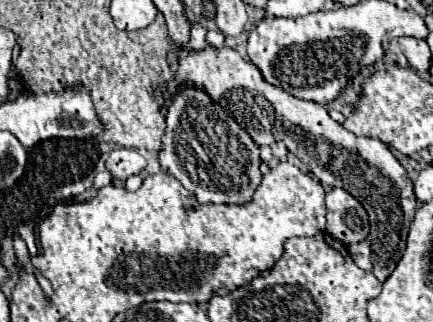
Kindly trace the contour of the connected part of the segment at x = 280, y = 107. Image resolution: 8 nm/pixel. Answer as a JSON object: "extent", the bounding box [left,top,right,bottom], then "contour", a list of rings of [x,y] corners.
{"extent":[161,48,417,282],"contour":[[[205,48],[181,54],[175,78],[161,84],[161,112],[167,112],[171,98],[183,86],[191,86],[209,94],[215,104],[235,118],[235,122],[253,138],[257,146],[283,140],[289,152],[297,154],[323,184],[341,184],[343,190],[353,194],[369,214],[371,232],[363,242],[351,244],[349,254],[359,268],[373,272],[381,282],[391,276],[405,252],[417,198],[413,194],[413,182],[387,144],[377,138],[355,136],[353,132],[347,132],[327,114],[325,106],[295,98],[283,88],[265,82],[261,70],[233,48]]]}

